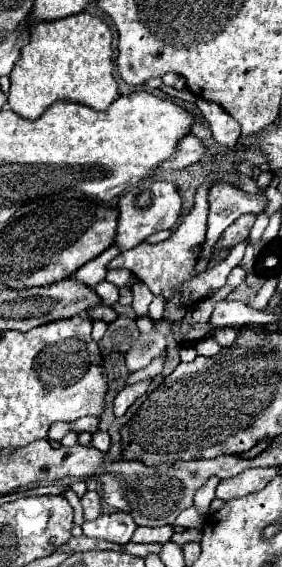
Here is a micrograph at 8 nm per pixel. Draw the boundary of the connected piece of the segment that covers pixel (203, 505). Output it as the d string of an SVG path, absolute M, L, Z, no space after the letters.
M212 478L204 484L194 496L194 506L196 510L202 514L202 516L208 516L208 508L210 508L210 502L215 498L215 490L218 484L212 482Z

